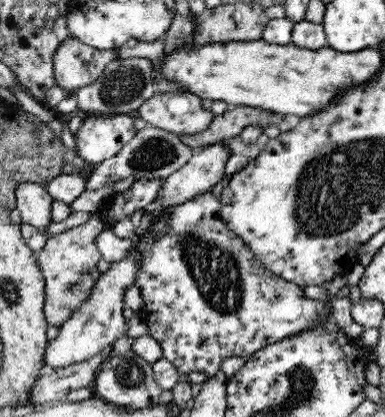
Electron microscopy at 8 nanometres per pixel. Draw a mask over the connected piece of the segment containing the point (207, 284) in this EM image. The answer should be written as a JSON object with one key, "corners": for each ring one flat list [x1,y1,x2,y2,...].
{"corners":[[213,192,206,193,205,195,196,197,192,202,179,204,179,206,171,206,163,212,163,217,167,219,167,232,165,234,150,234,148,232,148,222,144,229,147,232,142,231,139,234,139,242,135,244,135,249,141,253,141,266,139,266,139,274,135,278,135,286,139,287,142,298,144,300,144,306,140,313,143,318,145,325,149,329,149,336,159,341,161,349,163,349,163,358,169,360,171,364,179,371,179,374,189,374,190,372,204,372,207,378,212,377,215,373,219,372,221,363,225,358,231,358,231,356,249,356,257,350,269,344,275,344,279,340,289,339,293,336,300,336,306,331,312,329,319,329,325,322,325,316,332,312,331,297,335,297,335,294,348,285,348,279,346,274,343,276,335,276,333,280,327,283,327,294,328,297,325,300,310,300,305,296,304,289,297,286,293,282,289,282,280,276,275,276,267,272,256,262,254,254,249,250,249,247,238,238,236,234,233,234,222,219,221,213,221,202,216,198]]}

